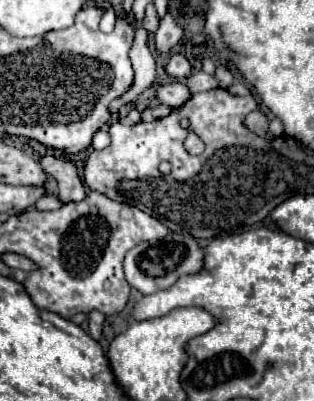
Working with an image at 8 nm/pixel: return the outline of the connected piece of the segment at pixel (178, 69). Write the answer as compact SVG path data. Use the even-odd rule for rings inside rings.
M173 55L169 59L167 73L173 75L173 77L177 77L177 79L185 79L191 73L191 65L189 65L189 61L183 55Z

